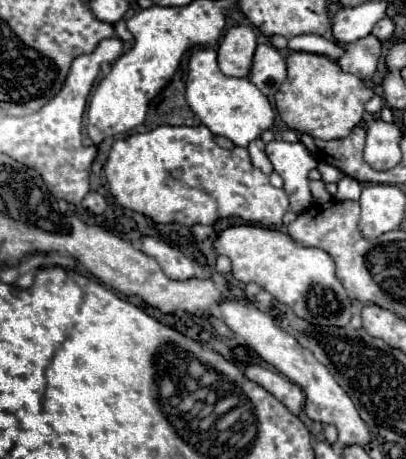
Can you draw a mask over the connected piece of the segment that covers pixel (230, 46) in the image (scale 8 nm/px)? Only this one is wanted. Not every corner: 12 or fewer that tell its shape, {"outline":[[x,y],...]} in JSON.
{"outline":[[231,27],[217,49],[221,73],[247,77],[257,35]]}

